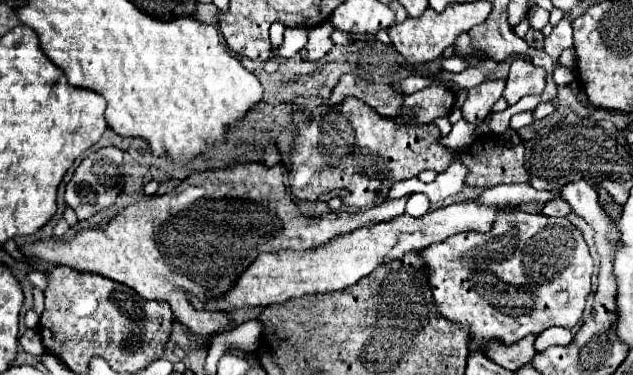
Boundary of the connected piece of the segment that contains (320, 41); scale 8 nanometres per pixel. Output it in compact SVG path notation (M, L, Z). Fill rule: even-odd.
M322 22L322 26L314 26L308 30L308 60L320 60L322 56L326 56L330 52L330 48L334 46L330 34L336 28L330 22Z

